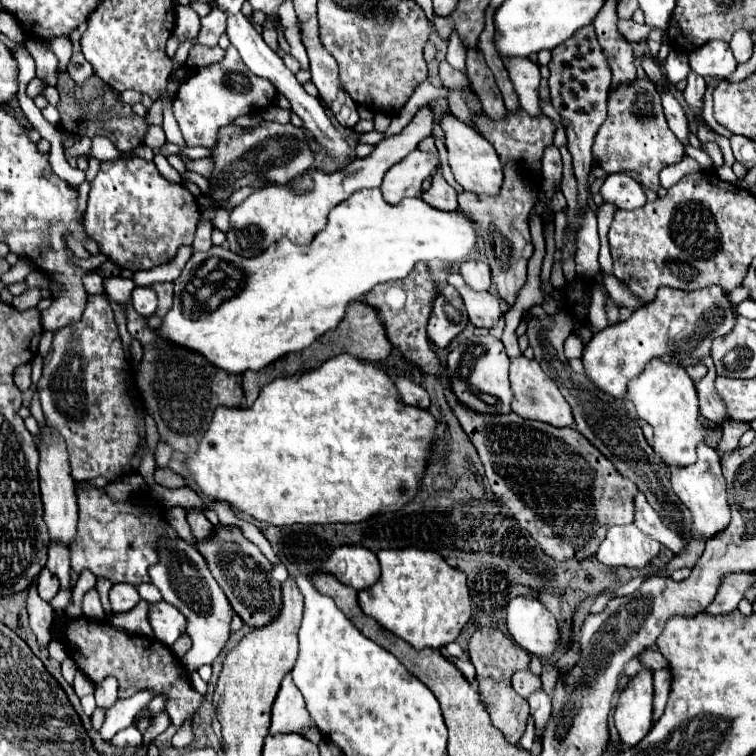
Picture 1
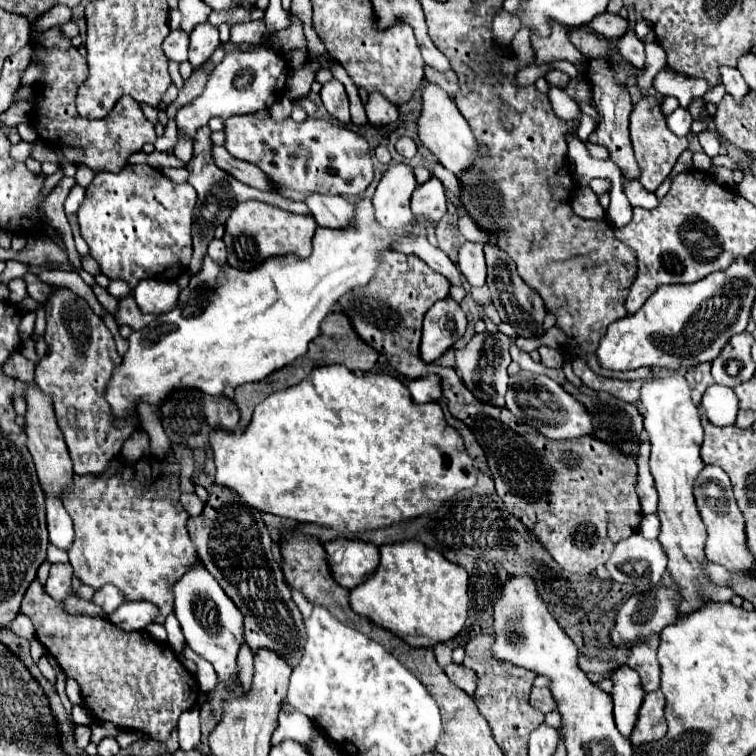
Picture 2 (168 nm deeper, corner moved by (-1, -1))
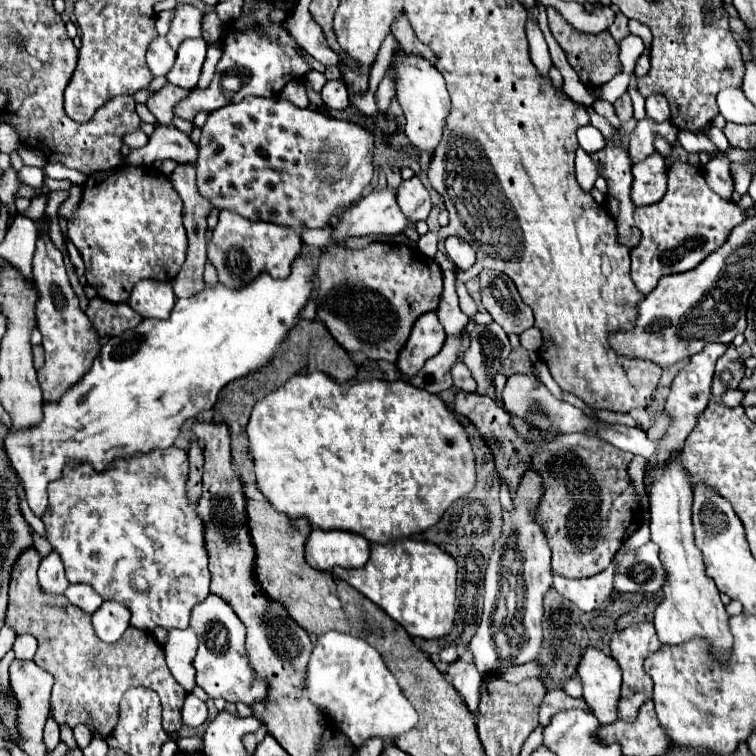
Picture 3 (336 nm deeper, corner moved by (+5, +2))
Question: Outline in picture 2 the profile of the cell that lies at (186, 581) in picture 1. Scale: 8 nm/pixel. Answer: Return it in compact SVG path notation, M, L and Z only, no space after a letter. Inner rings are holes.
M201 560L187 568L187 574L179 582L171 584L175 600L175 616L185 634L185 642L201 658L209 660L217 672L217 678L231 686L231 680L237 676L237 652L243 642L243 616L231 598L221 590L217 580L209 574Z

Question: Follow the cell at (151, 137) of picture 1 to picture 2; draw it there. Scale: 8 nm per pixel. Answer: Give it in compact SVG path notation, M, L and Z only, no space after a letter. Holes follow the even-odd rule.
M170 120L165 127L164 135L161 138L157 138L157 142L155 142L155 148L157 150L167 150L167 152L171 152L173 148L175 148L175 144L178 142L178 129L176 122L174 120Z

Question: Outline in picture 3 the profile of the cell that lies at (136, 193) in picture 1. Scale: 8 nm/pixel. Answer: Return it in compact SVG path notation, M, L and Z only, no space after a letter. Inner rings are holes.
M121 165L121 167L115 167L113 171L97 171L93 175L89 175L87 181L83 183L83 199L81 199L77 211L73 211L71 217L67 219L67 227L69 227L69 231L67 231L69 239L73 241L73 245L77 247L77 251L83 257L87 283L93 289L97 289L97 295L101 299L111 301L111 303L127 303L129 295L131 295L131 289L135 287L135 283L139 283L143 279L155 279L155 281L171 281L171 279L175 279L175 275L181 271L181 267L185 263L185 257L187 257L187 235L185 235L185 229L183 229L183 221L181 221L181 199L177 197L177 191L169 183L169 179L163 173L157 173L153 167Z

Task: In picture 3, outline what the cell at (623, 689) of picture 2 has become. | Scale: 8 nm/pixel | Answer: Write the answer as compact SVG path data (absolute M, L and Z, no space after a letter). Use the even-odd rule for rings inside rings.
M585 649L577 663L577 675L583 681L583 699L597 719L607 725L617 719L617 701L621 695L621 669L599 649Z

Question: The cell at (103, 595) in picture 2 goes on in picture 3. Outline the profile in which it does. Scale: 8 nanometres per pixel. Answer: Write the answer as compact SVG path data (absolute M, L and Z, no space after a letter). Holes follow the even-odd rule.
M69 585L65 597L85 613L95 613L103 603L103 599L89 585Z

